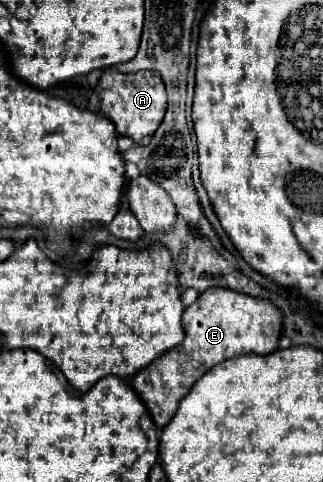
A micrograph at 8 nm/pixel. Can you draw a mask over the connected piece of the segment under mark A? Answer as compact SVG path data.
M115 69L103 71L99 83L95 87L93 97L89 99L89 109L95 113L103 113L115 123L115 129L123 137L131 137L135 143L149 143L153 133L163 121L167 107L165 85L161 75L155 71L137 71L137 73L119 73Z

